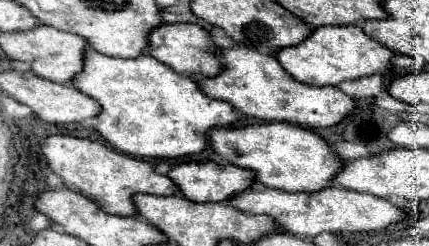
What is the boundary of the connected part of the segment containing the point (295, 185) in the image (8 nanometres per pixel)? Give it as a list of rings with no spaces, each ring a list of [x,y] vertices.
[[[287,122],[215,128],[211,132],[211,148],[215,154],[223,156],[223,160],[255,172],[255,182],[287,192],[317,192],[327,188],[333,176],[341,170],[339,164],[343,164],[323,138]]]

